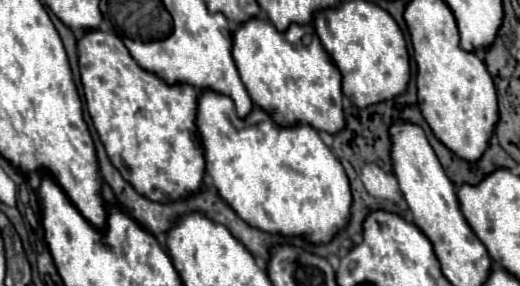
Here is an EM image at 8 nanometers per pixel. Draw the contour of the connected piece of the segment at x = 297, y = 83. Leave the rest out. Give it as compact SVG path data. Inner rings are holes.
M250 19L236 29L232 53L248 95L258 107L266 109L266 113L274 113L278 125L310 125L316 131L326 131L330 135L336 135L346 127L342 111L342 75L324 51L312 25L290 25L286 33L280 33L270 21Z

